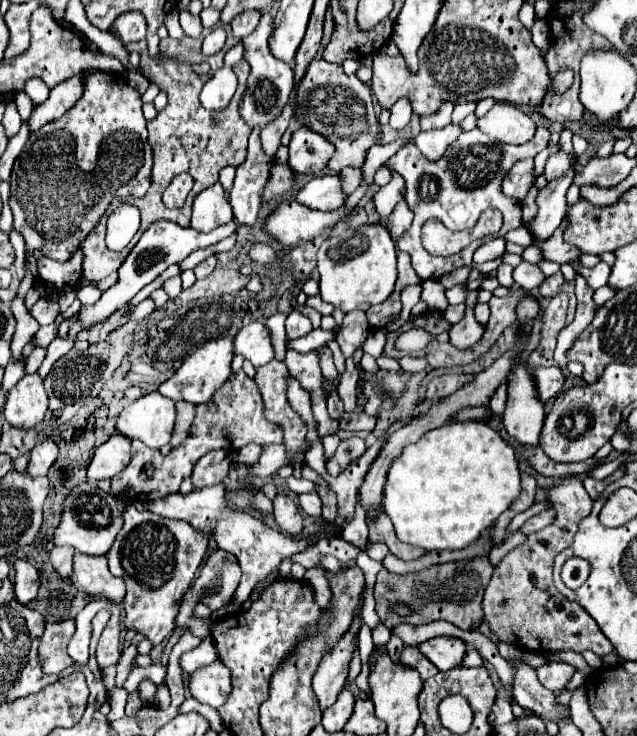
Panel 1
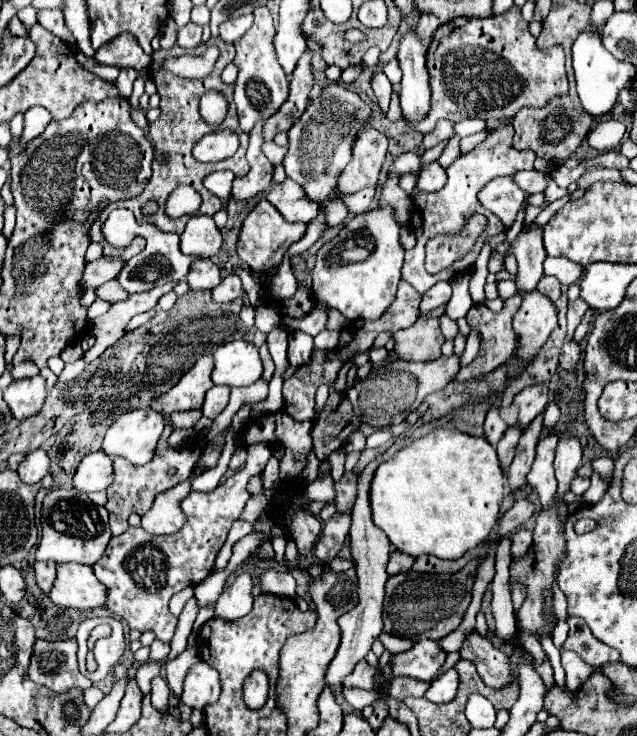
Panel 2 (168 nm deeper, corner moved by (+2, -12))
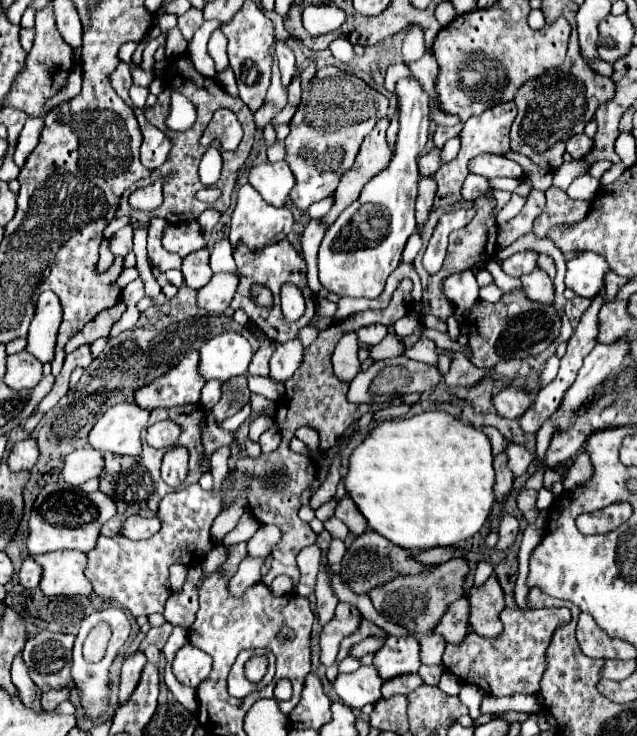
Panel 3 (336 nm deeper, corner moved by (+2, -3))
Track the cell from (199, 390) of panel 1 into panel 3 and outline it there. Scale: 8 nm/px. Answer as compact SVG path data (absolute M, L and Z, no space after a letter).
M198 351L186 353L186 357L176 367L172 367L164 377L156 379L150 385L140 387L140 391L136 393L136 403L146 409L198 403L200 389L206 383L198 371L198 365L200 365Z

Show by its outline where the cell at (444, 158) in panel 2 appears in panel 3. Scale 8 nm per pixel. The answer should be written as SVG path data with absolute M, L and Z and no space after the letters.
M434 147L432 151L424 153L420 159L418 159L418 169L420 169L420 175L434 175L438 169L440 169L442 161L440 161L440 149Z

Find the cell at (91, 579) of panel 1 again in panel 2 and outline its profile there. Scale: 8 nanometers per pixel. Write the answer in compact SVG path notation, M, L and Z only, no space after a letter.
M66 562L56 566L56 580L48 598L60 608L92 610L104 606L106 592L96 580L92 566Z

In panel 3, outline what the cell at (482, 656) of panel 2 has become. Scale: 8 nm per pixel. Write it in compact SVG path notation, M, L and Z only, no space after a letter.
M462 597L448 607L434 633L440 633L446 639L446 643L462 643L470 629L468 615L470 615L470 603L466 597Z

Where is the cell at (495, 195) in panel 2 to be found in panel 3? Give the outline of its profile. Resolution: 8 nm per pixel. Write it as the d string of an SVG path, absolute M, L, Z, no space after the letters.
M468 175L464 181L464 187L462 187L462 197L472 201L472 199L478 199L480 195L492 197L492 187L490 187L488 179L484 179L482 175Z

